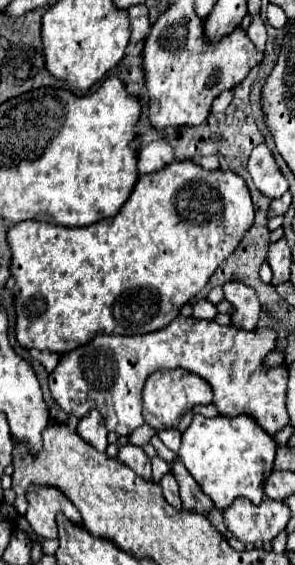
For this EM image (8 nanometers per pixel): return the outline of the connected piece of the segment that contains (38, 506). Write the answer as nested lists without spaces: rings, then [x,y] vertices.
[[[39,487],[31,489],[29,493],[29,509],[27,509],[27,521],[33,527],[33,531],[41,539],[57,539],[57,513],[63,513],[69,521],[81,527],[81,515],[71,505],[71,501],[63,499],[57,489],[51,487]]]

